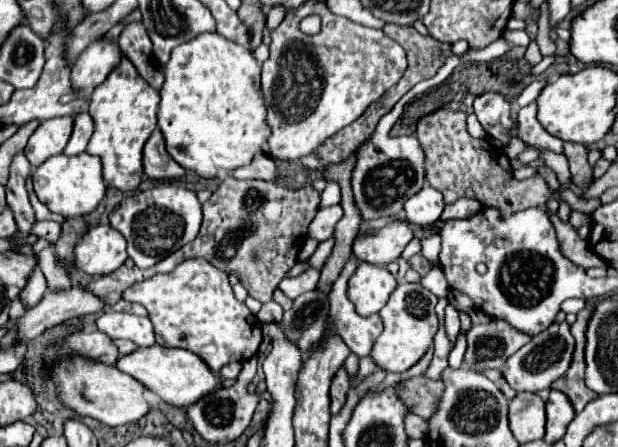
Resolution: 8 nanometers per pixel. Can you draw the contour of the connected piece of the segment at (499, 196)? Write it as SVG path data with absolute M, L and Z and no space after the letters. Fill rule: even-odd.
M439 109L435 113L425 115L417 123L417 139L425 151L425 179L431 187L443 193L445 203L455 203L457 199L469 197L479 201L483 207L493 207L499 209L503 217L509 217L517 211L529 209L529 207L545 207L549 199L565 201L571 209L583 211L587 215L593 213L593 209L599 203L599 199L583 201L579 199L573 191L563 189L559 195L555 195L547 181L541 175L535 175L525 181L517 181L511 173L509 157L497 149L491 141L487 139L473 139L467 133L465 127L467 113L465 111L447 111Z

